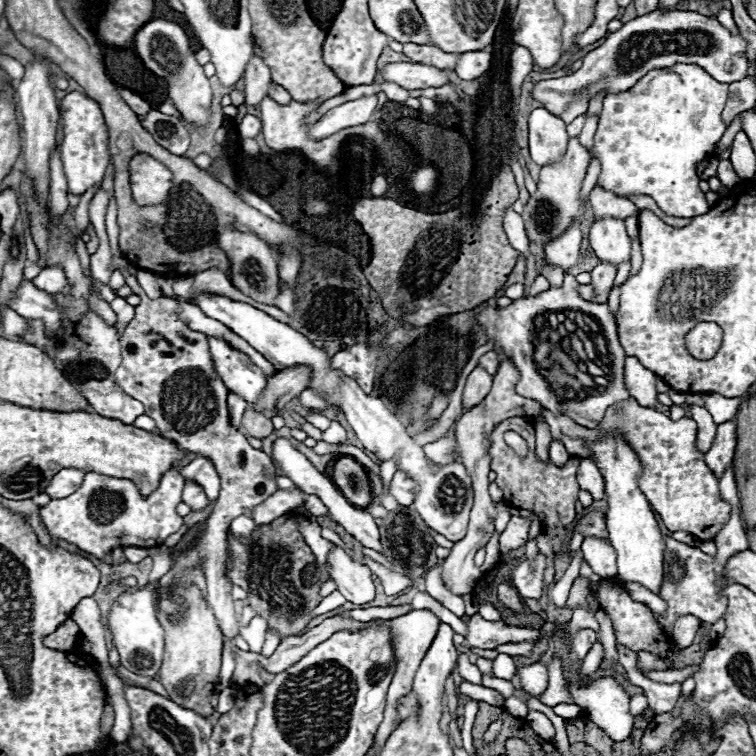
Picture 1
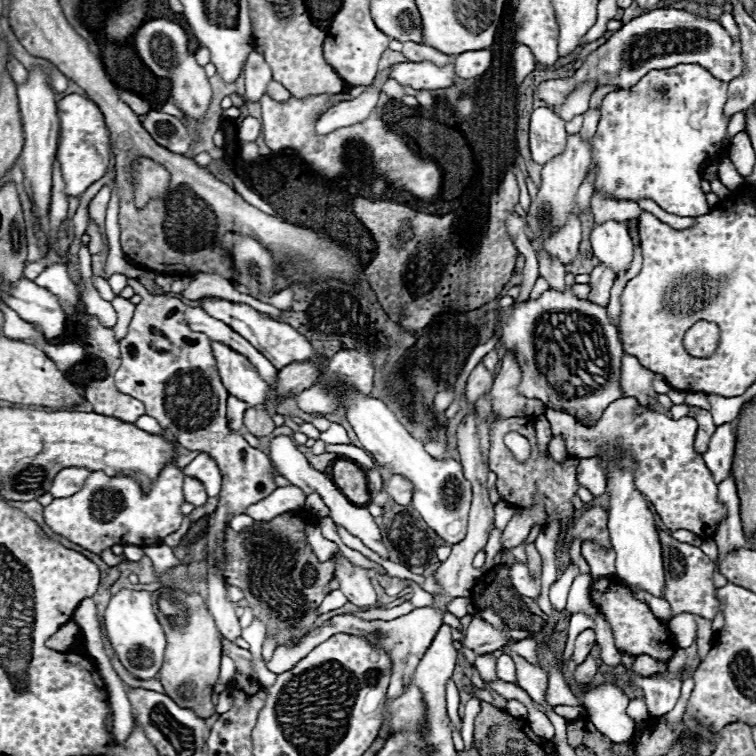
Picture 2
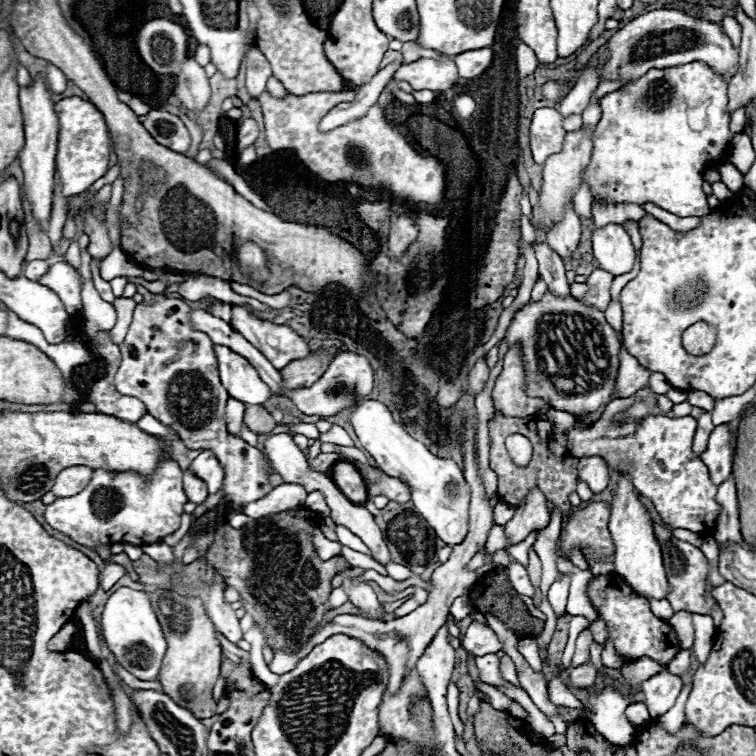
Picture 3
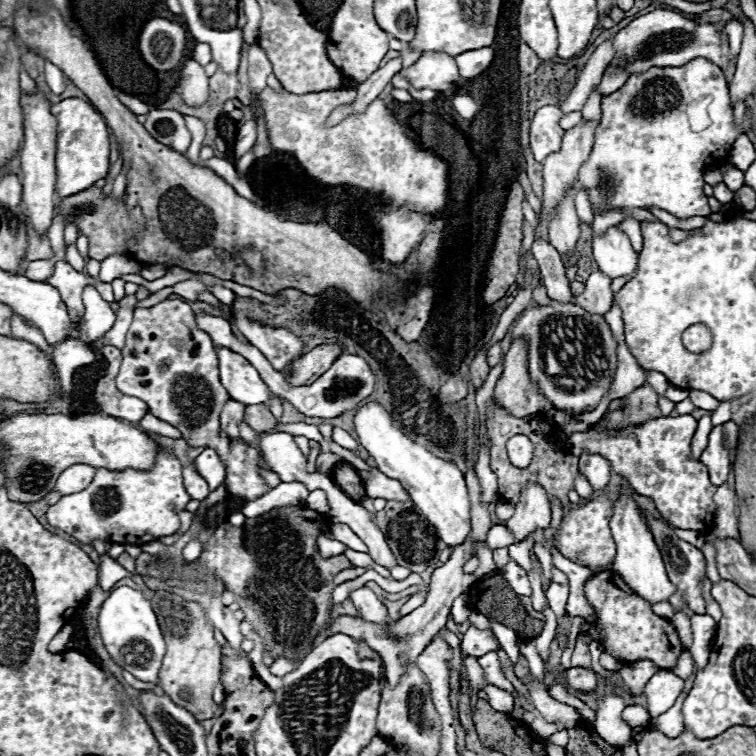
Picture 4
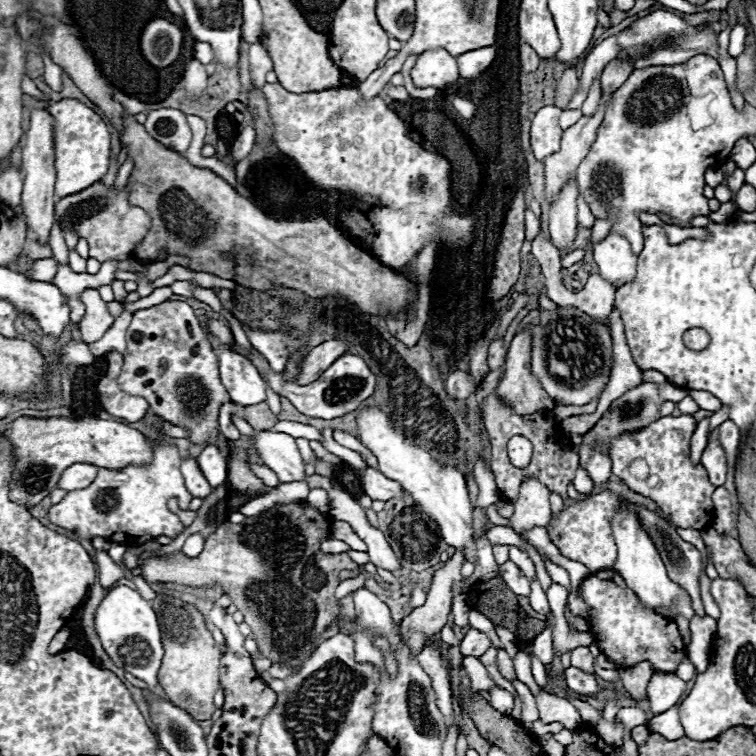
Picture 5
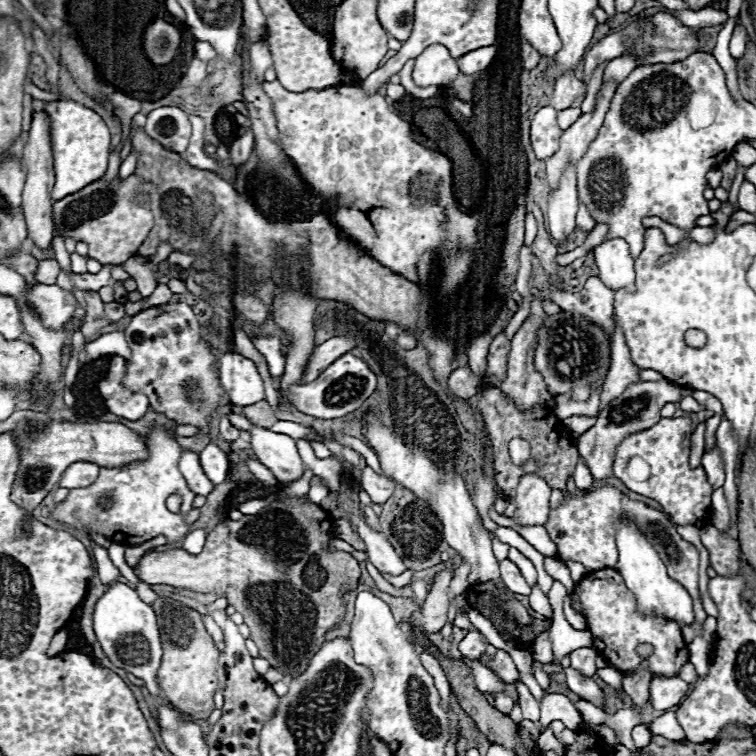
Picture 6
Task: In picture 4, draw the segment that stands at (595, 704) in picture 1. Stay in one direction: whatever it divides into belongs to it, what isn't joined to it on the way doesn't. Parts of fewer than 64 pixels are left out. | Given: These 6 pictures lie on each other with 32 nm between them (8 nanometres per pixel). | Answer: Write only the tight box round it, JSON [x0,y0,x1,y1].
[594,694,632,746]

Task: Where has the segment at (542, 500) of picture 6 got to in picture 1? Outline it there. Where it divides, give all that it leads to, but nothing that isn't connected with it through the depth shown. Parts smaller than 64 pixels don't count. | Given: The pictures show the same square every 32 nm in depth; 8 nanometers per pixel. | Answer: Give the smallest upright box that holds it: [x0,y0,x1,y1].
[498,516,530,558]

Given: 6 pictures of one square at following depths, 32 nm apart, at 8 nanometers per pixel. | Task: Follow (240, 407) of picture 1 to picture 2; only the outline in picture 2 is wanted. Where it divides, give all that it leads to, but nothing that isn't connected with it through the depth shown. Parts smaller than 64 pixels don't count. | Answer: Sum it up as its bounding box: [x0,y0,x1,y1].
[228,396,246,431]

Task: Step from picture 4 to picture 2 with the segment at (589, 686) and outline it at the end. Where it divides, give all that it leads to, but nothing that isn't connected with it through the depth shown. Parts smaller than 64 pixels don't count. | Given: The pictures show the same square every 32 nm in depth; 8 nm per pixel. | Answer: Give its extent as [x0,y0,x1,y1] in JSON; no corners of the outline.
[574,654,598,686]

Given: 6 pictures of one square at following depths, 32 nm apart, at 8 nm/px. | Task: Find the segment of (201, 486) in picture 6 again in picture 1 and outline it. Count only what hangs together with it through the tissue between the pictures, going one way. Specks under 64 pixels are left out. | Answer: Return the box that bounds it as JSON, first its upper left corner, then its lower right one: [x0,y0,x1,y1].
[182,484,208,512]

